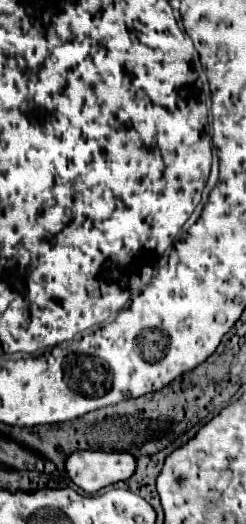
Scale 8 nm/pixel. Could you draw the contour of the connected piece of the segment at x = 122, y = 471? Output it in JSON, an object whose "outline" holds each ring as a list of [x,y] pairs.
{"outline":[[[78,450],[66,458],[68,478],[88,494],[128,480],[134,470],[136,460],[132,454],[126,452]]]}

